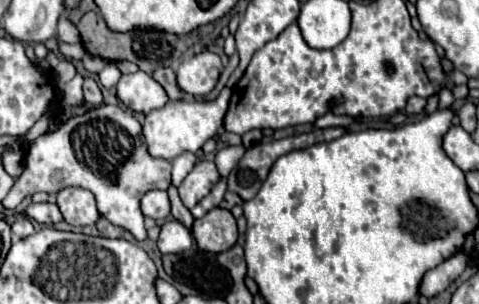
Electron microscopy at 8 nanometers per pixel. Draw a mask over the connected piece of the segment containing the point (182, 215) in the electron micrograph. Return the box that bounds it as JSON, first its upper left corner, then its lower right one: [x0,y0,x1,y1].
[167,185,193,229]

